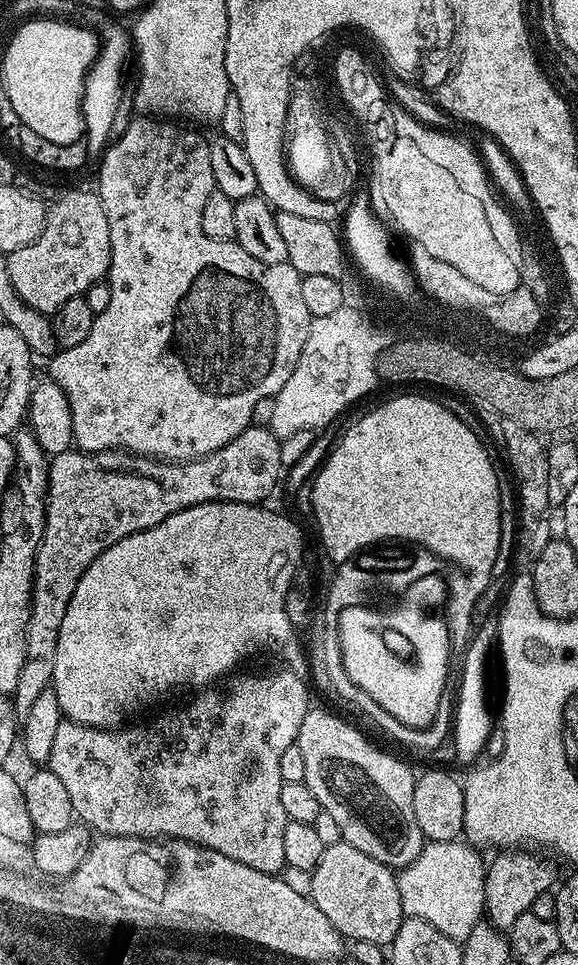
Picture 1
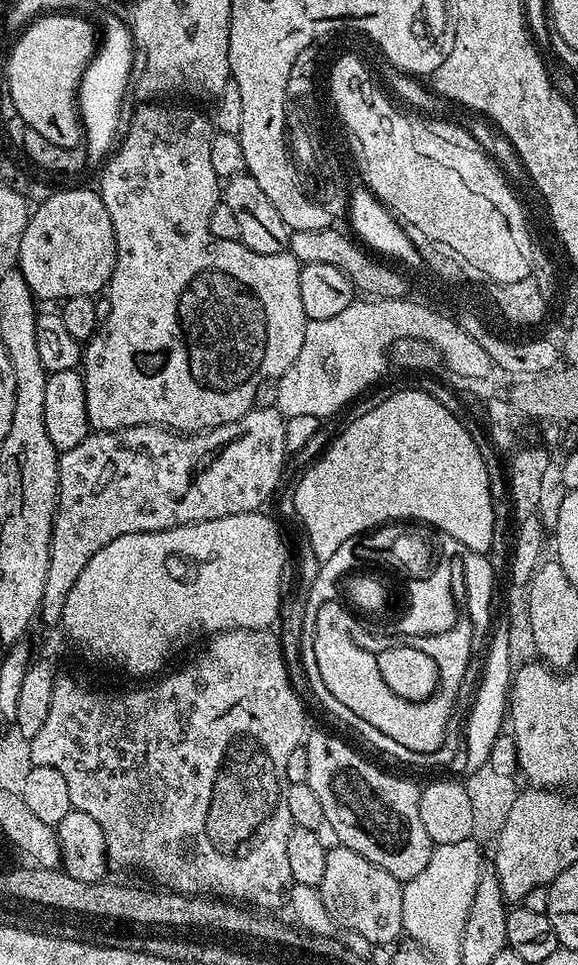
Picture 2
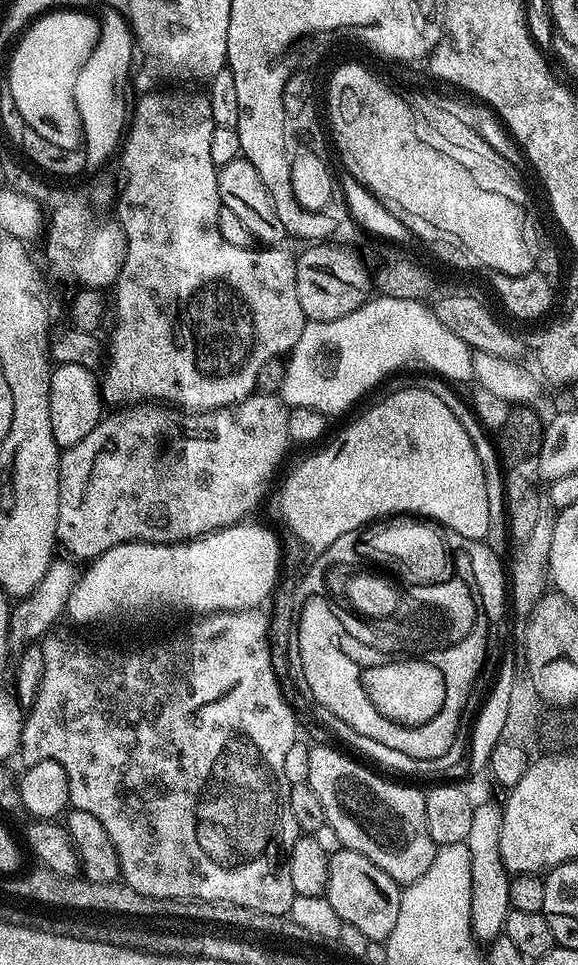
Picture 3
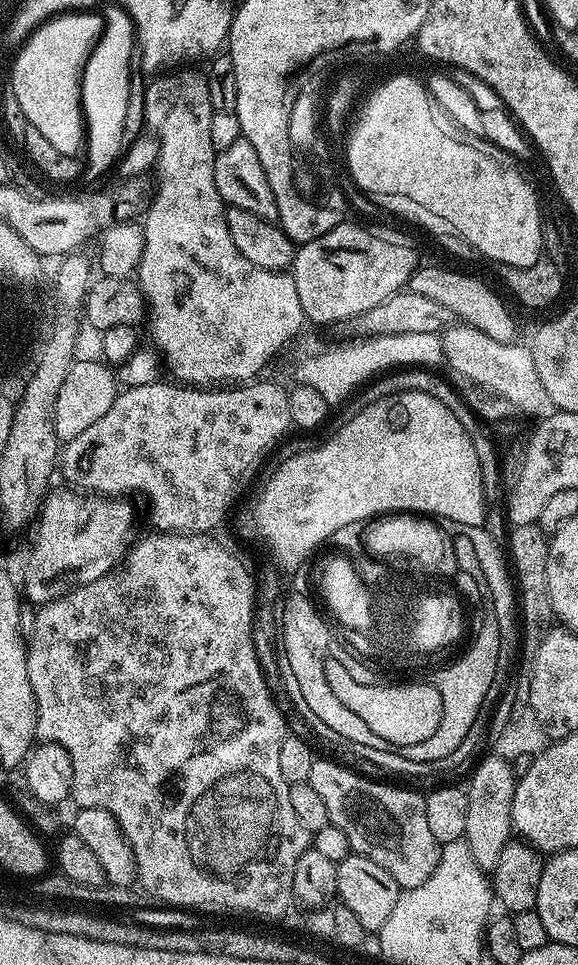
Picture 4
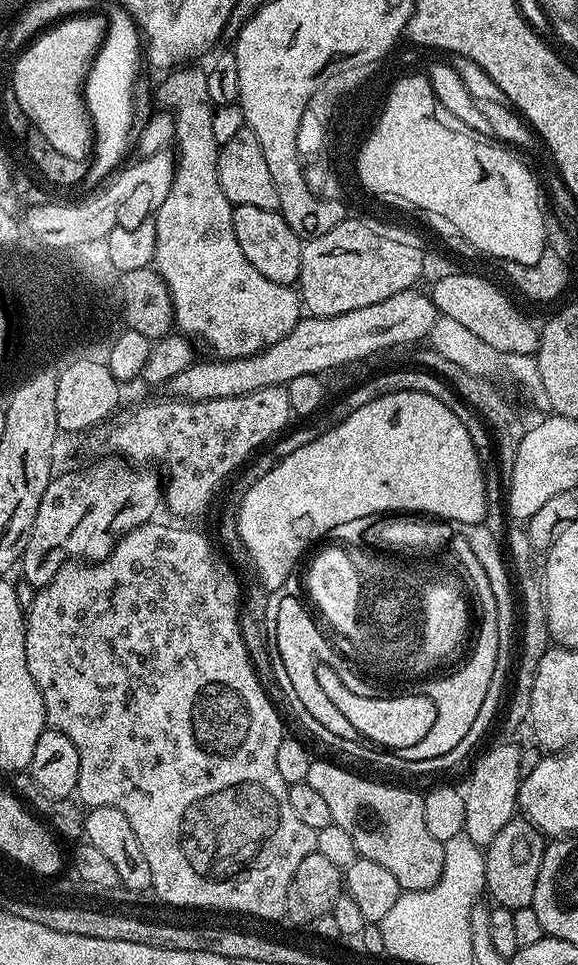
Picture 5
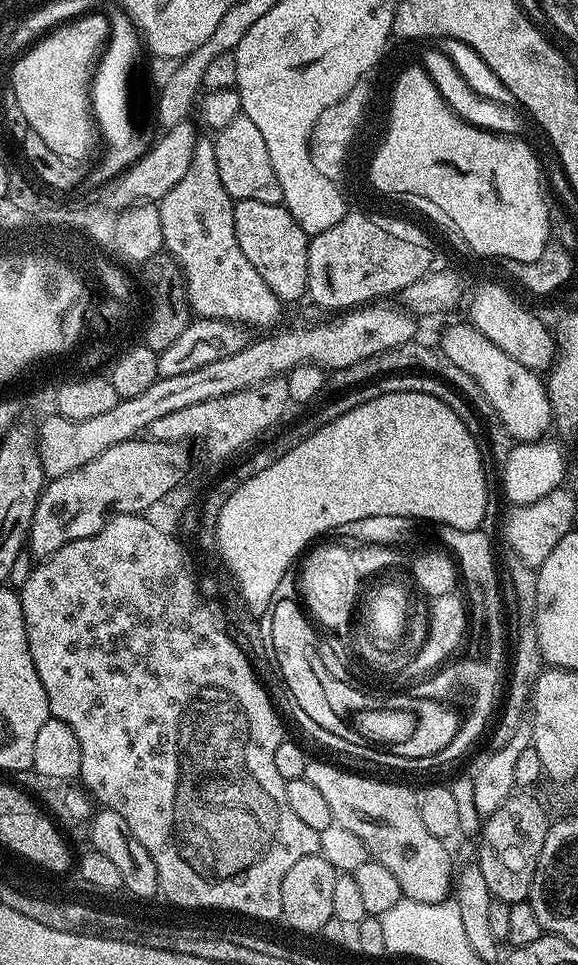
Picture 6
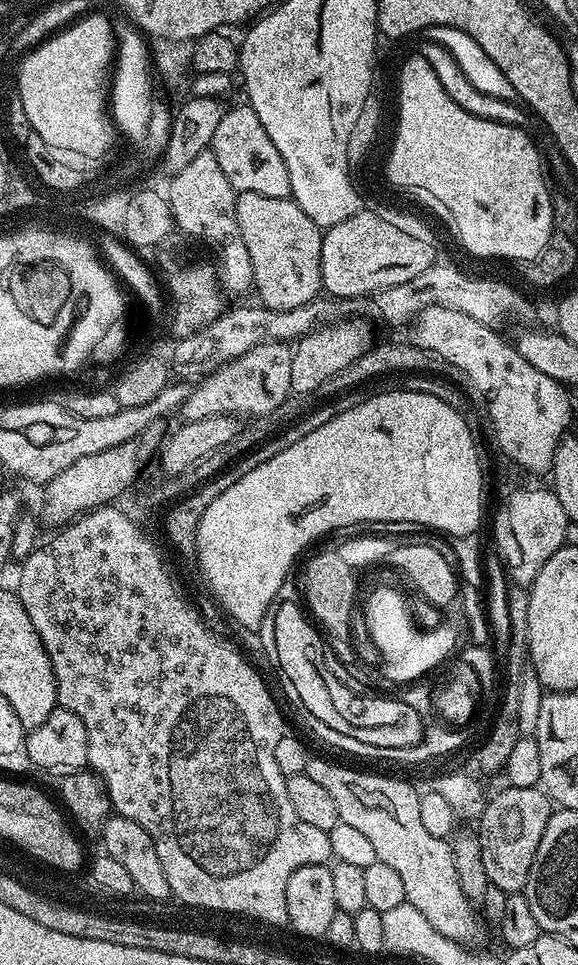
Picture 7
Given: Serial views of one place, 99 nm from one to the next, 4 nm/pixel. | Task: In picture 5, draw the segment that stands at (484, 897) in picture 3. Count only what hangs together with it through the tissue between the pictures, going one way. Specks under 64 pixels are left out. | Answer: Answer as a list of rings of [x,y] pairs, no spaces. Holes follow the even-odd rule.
[[[508,744],[496,746],[484,753],[475,764],[472,776],[465,789],[466,822],[465,835],[481,848],[486,848],[493,840],[494,835],[505,826],[506,822],[513,819],[518,801],[521,773],[521,747]]]

